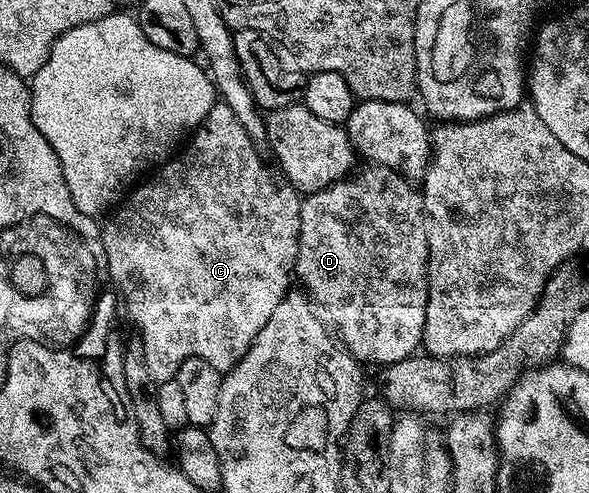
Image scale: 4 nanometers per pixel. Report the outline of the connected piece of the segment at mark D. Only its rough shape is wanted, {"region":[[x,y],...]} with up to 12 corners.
{"region":[[420,189],[302,197],[294,275],[356,360],[423,343]]}

